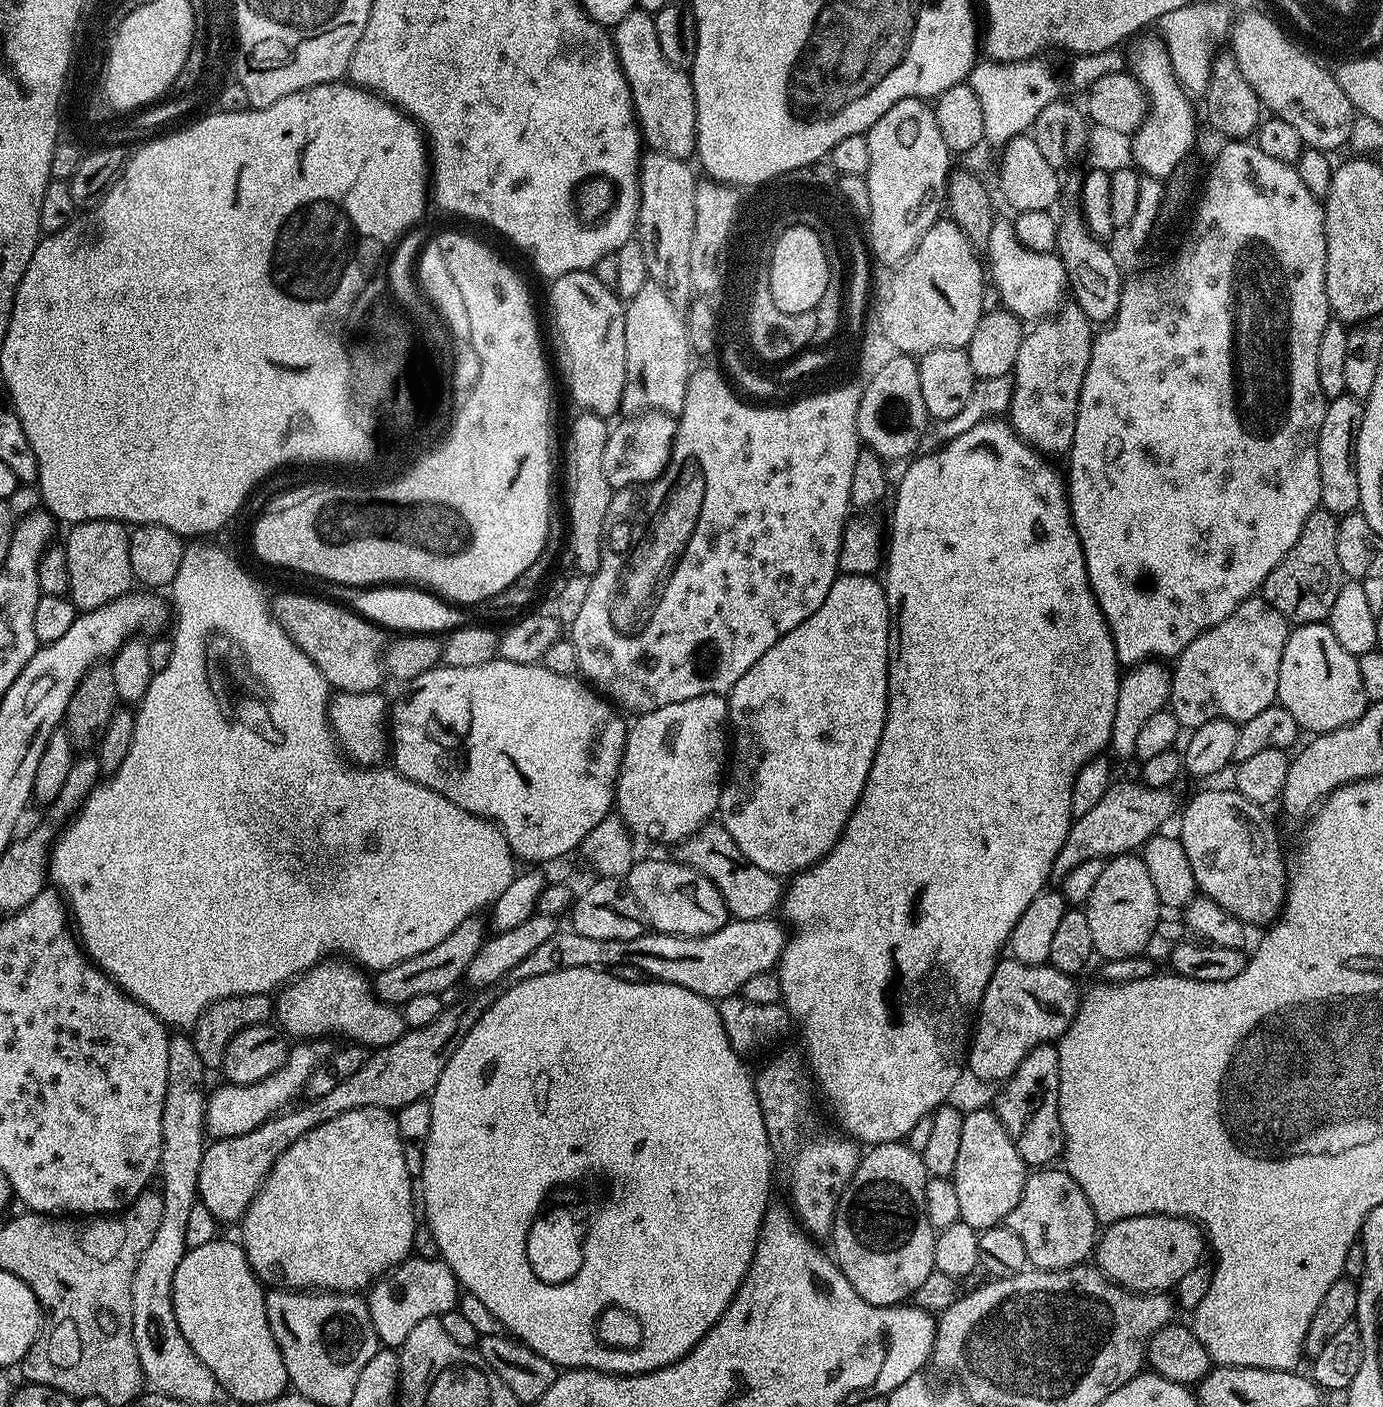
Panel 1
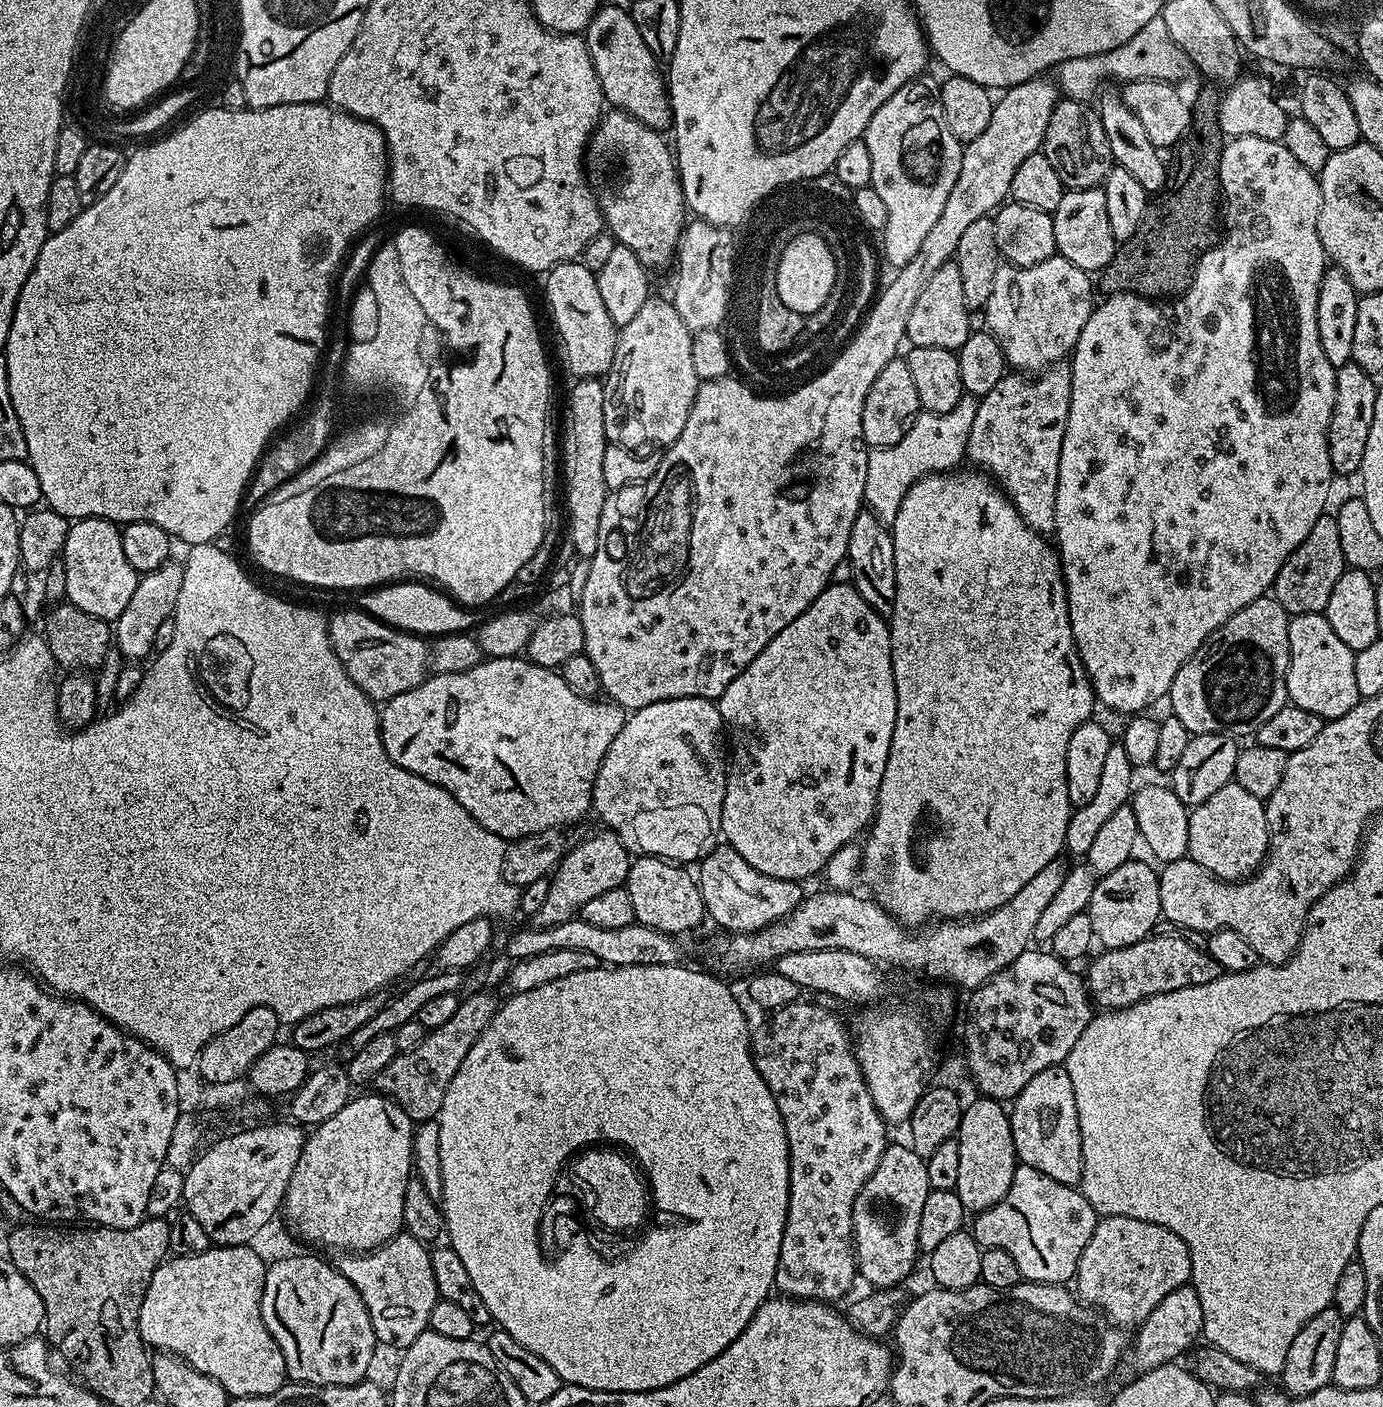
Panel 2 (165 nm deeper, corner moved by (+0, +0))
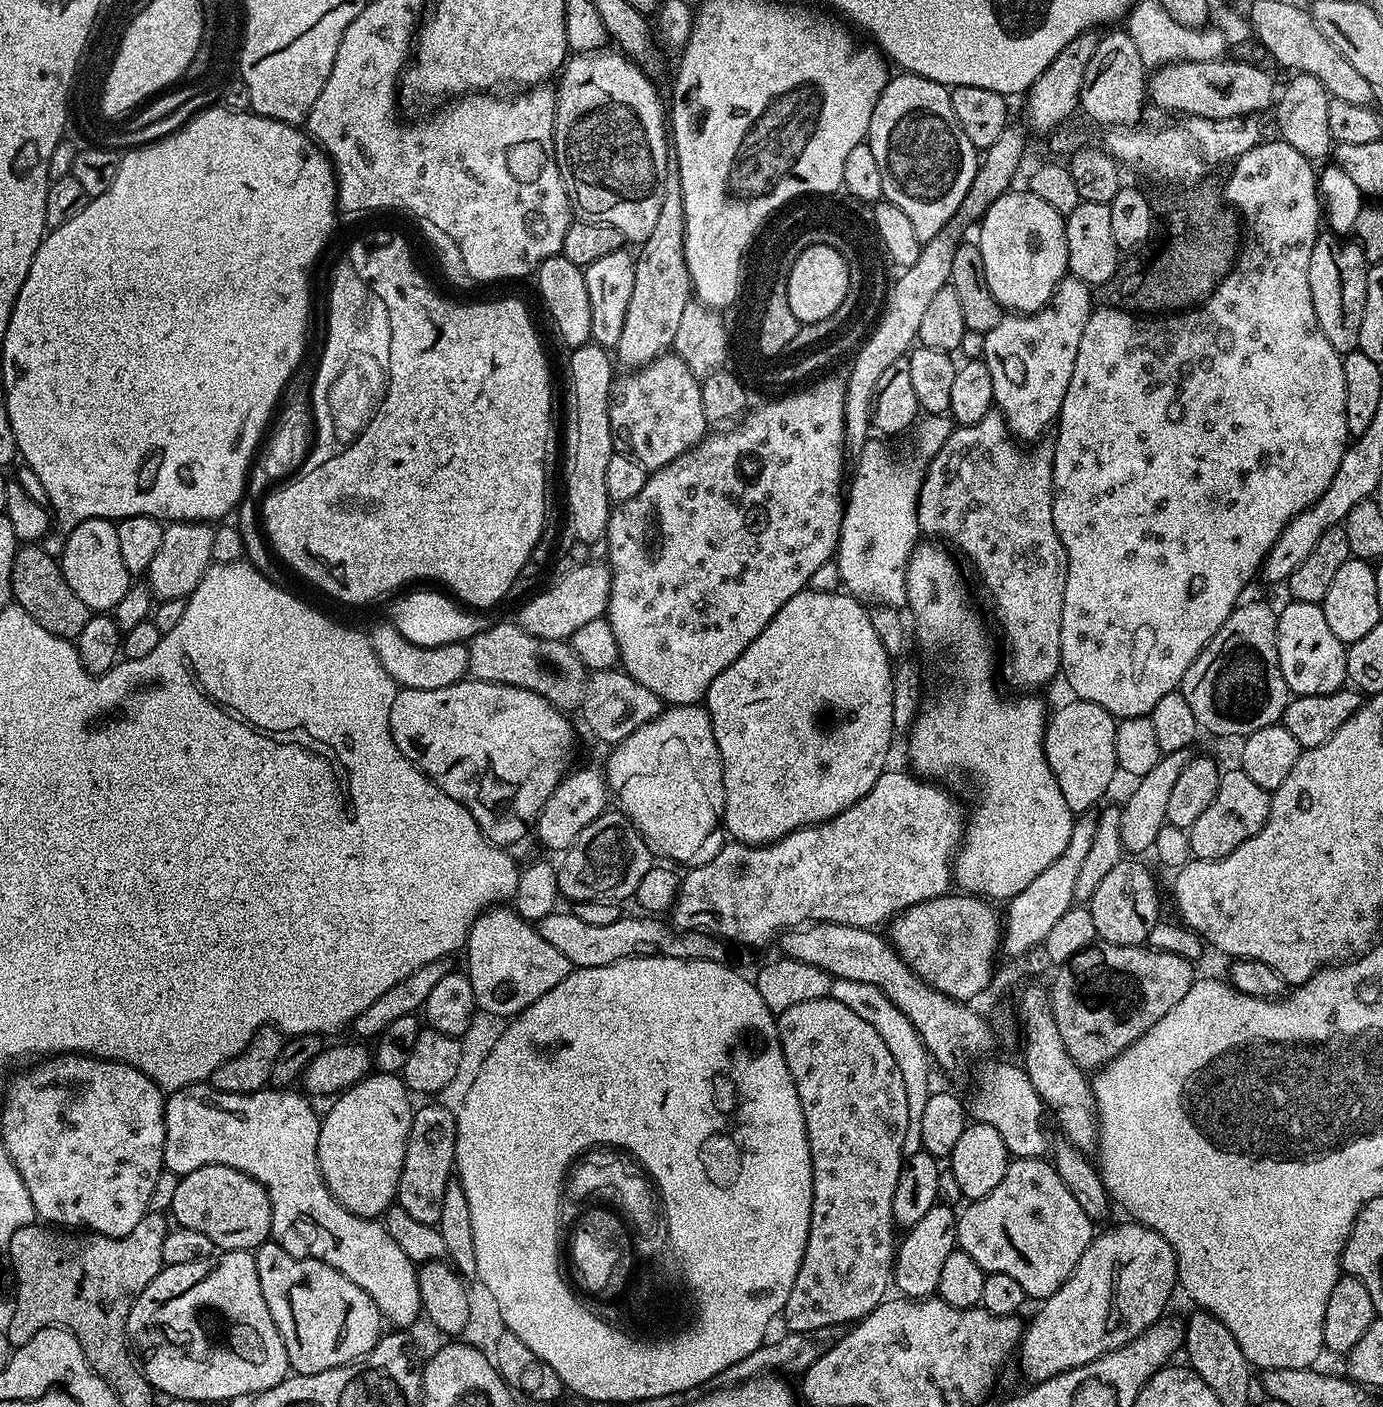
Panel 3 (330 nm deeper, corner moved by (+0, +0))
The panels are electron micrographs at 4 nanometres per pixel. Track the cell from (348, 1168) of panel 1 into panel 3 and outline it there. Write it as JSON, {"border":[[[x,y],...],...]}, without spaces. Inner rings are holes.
{"border":[[[376,1072],[339,1093],[331,1101],[332,1109],[323,1113],[316,1161],[324,1184],[346,1210],[380,1218],[393,1207],[412,1125],[411,1099],[399,1075]]]}

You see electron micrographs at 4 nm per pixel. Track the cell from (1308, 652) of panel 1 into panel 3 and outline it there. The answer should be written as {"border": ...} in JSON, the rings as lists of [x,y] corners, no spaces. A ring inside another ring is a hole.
{"border":[[[1292,600],[1284,609],[1279,609],[1276,617],[1276,645],[1278,666],[1282,666],[1282,678],[1286,678],[1286,686],[1292,696],[1334,694],[1345,687],[1348,680],[1348,649],[1330,631],[1320,604]]]}

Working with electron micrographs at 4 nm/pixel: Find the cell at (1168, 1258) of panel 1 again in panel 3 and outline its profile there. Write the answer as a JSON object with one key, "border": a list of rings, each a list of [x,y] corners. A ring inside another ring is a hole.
{"border":[[[1127,1222],[1128,1224],[1116,1224],[1113,1228],[1108,1228],[1104,1233],[1093,1235],[1090,1246],[1082,1254],[1082,1258],[1078,1258],[1078,1266],[1074,1266],[1074,1270],[1070,1274],[1070,1278],[1066,1278],[1066,1282],[1062,1282],[1062,1286],[1058,1286],[1058,1290],[1054,1290],[1054,1294],[1050,1294],[1039,1305],[1040,1308],[1036,1312],[1036,1317],[1032,1321],[1027,1321],[1023,1336],[1019,1337],[1020,1344],[1020,1372],[1028,1379],[1028,1382],[1039,1382],[1041,1380],[1049,1380],[1058,1374],[1068,1372],[1072,1368],[1080,1368],[1083,1364],[1089,1364],[1095,1360],[1101,1360],[1108,1352],[1113,1352],[1131,1342],[1138,1334],[1145,1332],[1155,1320],[1161,1319],[1165,1315],[1164,1307],[1168,1304],[1168,1299],[1172,1296],[1172,1291],[1177,1291],[1178,1277],[1176,1274],[1176,1251],[1170,1246],[1170,1242],[1166,1242],[1166,1238],[1162,1238],[1162,1234],[1158,1234],[1154,1229],[1147,1228],[1144,1224],[1135,1222]]]}

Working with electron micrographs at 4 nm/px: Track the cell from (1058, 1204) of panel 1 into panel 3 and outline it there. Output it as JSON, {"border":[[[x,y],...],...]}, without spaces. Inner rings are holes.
{"border":[[[1044,1158],[1013,1159],[1002,1182],[998,1182],[990,1194],[965,1203],[963,1208],[964,1213],[961,1211],[956,1218],[959,1251],[970,1254],[985,1274],[1010,1274],[1010,1278],[1021,1284],[1025,1297],[1032,1299],[1033,1296],[1036,1302],[1043,1302],[1047,1296],[1054,1294],[1054,1290],[1058,1290],[1058,1286],[1062,1286],[1062,1282],[1066,1282],[1066,1278],[1070,1278],[1074,1266],[1078,1266],[1078,1258],[1082,1258],[1094,1235],[1094,1222],[1086,1210],[1078,1206],[1078,1198],[1070,1194],[1055,1167]]]}

